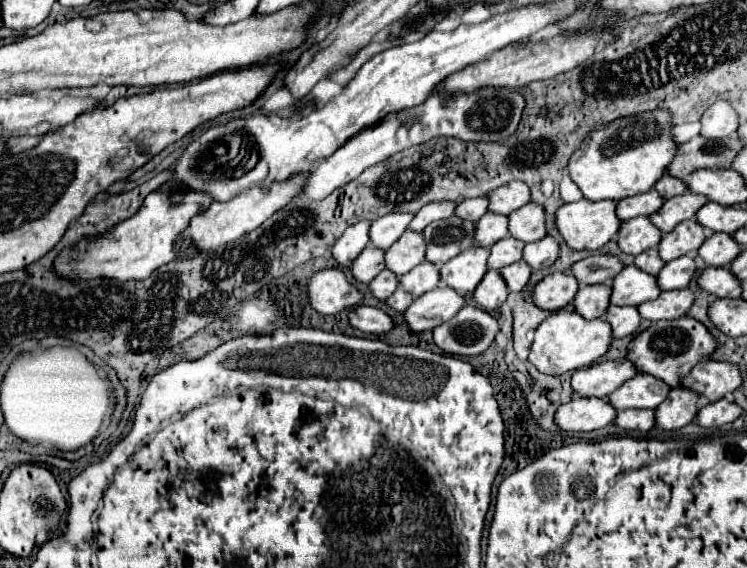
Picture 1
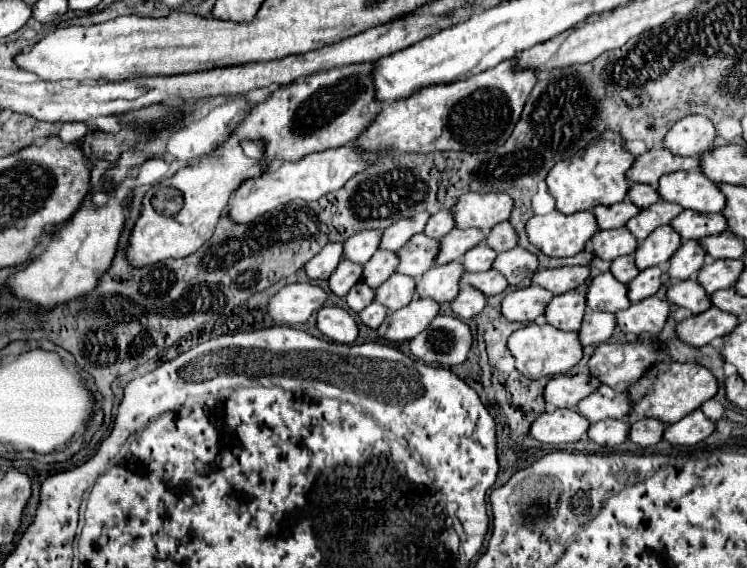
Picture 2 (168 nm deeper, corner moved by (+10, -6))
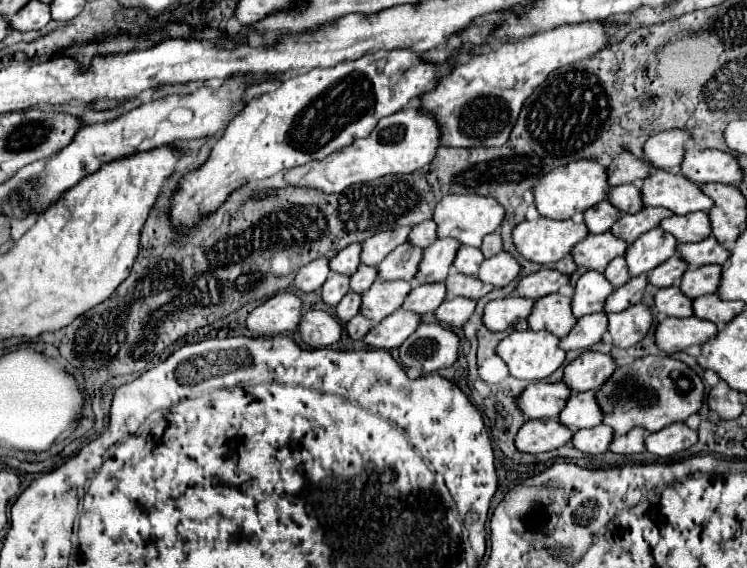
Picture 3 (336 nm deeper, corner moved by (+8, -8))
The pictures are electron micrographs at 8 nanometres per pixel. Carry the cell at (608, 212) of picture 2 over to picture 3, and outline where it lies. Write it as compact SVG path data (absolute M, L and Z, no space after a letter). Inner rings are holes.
M602 201L584 213L584 221L590 233L610 231L612 225L618 221L618 217L622 217L622 211L614 209L614 205L608 205L608 201Z

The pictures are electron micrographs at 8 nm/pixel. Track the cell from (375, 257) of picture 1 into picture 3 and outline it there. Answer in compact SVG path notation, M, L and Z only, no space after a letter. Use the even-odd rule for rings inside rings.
M332 273L326 283L322 285L322 299L328 305L338 305L340 299L350 291L350 277L348 275L340 275L340 273Z

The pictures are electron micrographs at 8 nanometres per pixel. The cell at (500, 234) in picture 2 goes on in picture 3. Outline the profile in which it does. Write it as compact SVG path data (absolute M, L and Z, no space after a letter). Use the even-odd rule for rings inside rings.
M490 233L490 235L486 235L480 249L482 249L484 257L488 257L488 259L494 257L494 255L498 255L498 253L502 251L502 237L500 237L500 233Z

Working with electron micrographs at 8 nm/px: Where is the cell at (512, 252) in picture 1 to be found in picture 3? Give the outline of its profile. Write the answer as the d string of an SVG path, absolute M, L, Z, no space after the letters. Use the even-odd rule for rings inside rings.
M462 245L456 253L456 261L454 261L454 267L464 273L464 275L476 275L480 265L482 265L484 257L482 257L482 251L476 249L476 247L468 247L468 245Z

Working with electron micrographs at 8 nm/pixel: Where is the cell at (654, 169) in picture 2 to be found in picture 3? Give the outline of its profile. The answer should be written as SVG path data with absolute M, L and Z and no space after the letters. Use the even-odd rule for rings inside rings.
M620 153L608 167L608 183L612 187L624 185L624 183L636 183L642 181L646 175L650 175L650 165L646 165L646 159L638 159L632 153Z

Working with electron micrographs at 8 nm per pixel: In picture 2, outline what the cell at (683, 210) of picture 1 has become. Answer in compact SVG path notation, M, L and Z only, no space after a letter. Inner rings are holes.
M656 201L654 205L642 209L636 217L632 217L626 223L626 227L642 243L656 227L668 225L680 211L682 211L680 205L674 205L668 201Z

